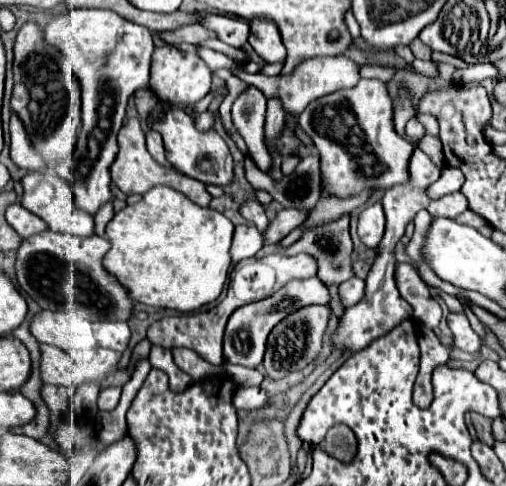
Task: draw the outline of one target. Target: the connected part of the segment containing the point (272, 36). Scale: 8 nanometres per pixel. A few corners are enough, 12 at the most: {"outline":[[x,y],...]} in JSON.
{"outline":[[249,21],[249,43],[265,63],[285,61],[275,23]]}

